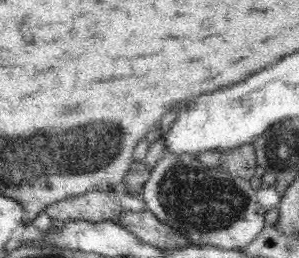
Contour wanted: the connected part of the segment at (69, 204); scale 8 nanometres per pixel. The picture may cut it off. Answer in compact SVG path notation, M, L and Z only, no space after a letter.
M93 190L69 199L47 204L43 210L54 222L65 221L111 221L125 213L125 208L106 190Z

